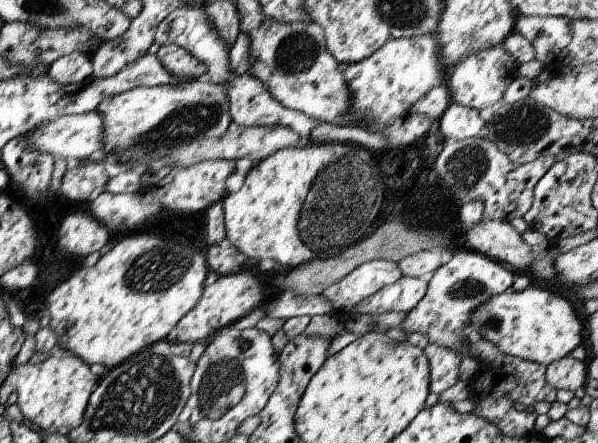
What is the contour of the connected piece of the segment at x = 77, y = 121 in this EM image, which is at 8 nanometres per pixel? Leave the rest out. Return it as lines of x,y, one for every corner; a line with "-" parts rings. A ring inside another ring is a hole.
97,110
88,113
68,114
52,120
44,127
38,127
30,135
30,147
40,153
50,153
53,158
64,157
71,163
87,159
98,149
104,149
104,121

